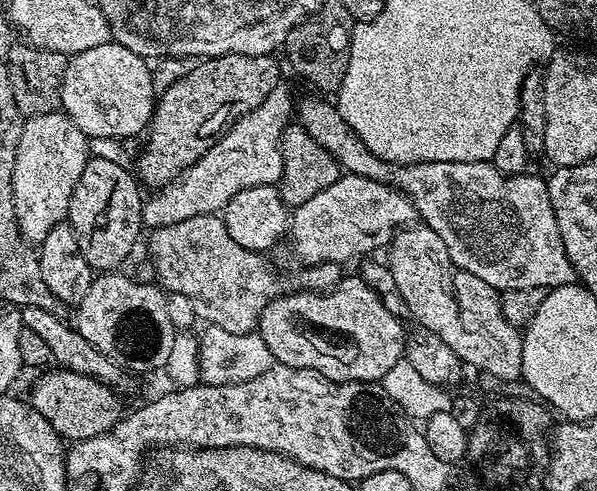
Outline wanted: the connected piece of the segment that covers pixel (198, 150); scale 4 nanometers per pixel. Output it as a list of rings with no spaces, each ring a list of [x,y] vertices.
[[[224,54],[218,58],[205,58],[194,70],[182,73],[172,79],[165,91],[160,91],[153,107],[153,117],[149,119],[147,133],[144,135],[145,147],[137,158],[135,174],[146,187],[160,188],[175,180],[186,170],[191,168],[202,156],[209,151],[215,139],[228,127],[234,118],[241,118],[247,112],[259,108],[263,100],[279,85],[277,78],[281,70],[277,67],[276,57],[273,54],[247,56],[246,54]]]

